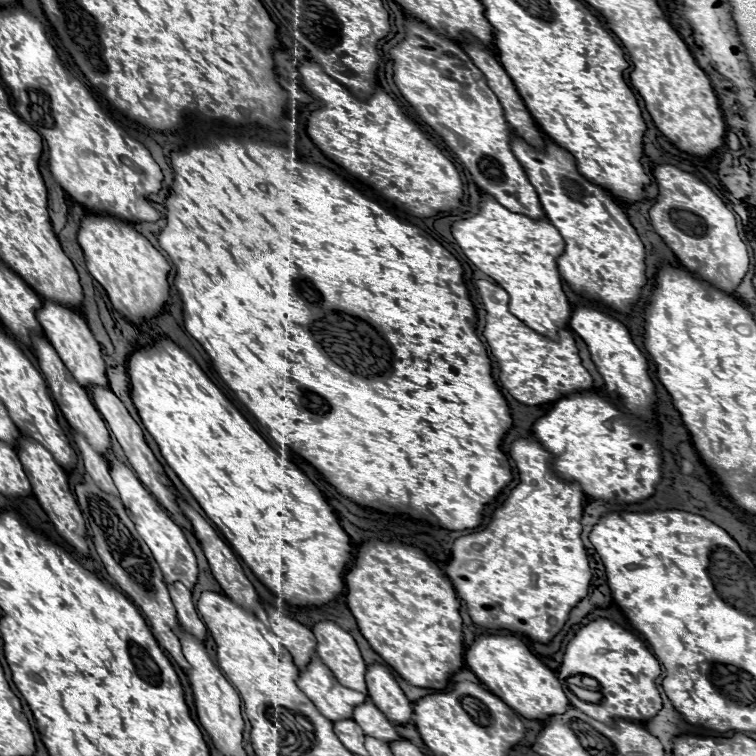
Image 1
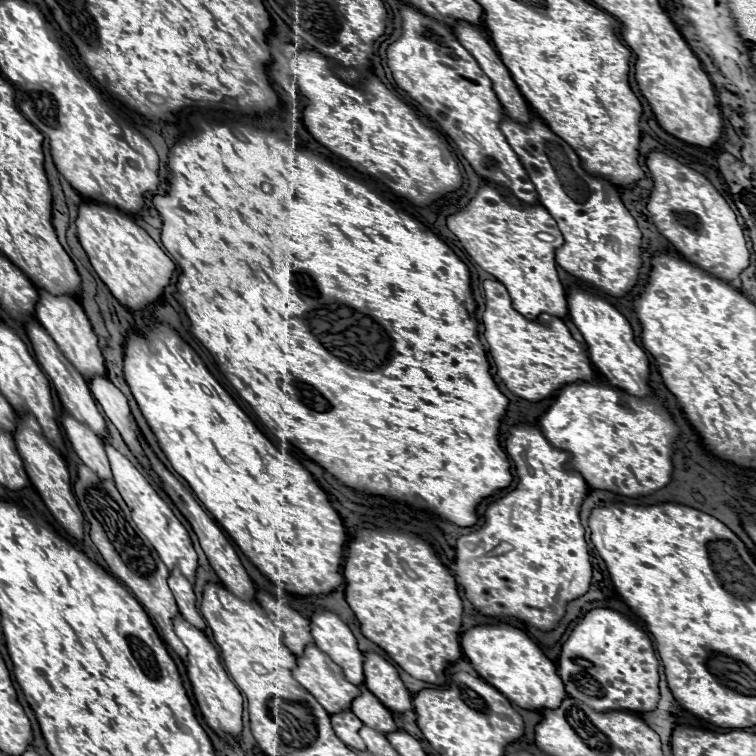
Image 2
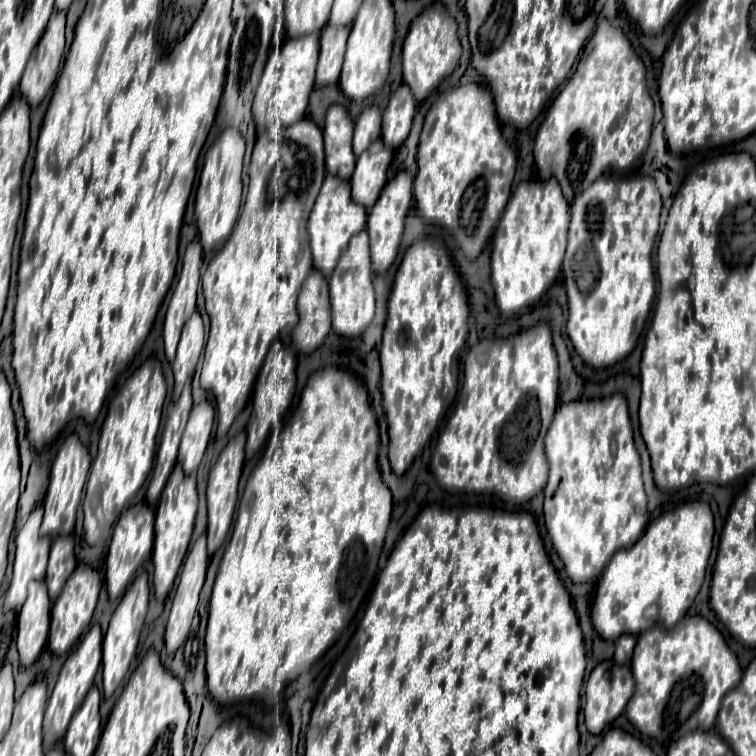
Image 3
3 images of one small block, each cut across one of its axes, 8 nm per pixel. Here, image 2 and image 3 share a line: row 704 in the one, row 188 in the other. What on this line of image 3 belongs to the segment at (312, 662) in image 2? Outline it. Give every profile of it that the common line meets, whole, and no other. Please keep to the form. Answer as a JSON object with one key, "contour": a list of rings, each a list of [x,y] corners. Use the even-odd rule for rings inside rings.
{"contour":[[[326,174],[326,180],[322,184],[322,190],[318,194],[318,200],[308,220],[314,268],[322,272],[326,278],[330,278],[330,272],[334,272],[334,268],[338,266],[338,260],[342,252],[346,252],[350,238],[362,230],[366,230],[366,210],[352,200],[350,184],[332,174]]]}

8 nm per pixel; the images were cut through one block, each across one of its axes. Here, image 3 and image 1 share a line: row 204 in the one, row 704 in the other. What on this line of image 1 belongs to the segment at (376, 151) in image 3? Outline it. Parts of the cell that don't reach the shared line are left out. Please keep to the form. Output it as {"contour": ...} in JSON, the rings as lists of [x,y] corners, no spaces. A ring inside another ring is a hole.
{"contour":[[[364,702],[364,704],[356,706],[352,720],[358,722],[358,726],[364,730],[366,736],[378,738],[378,740],[388,742],[388,744],[400,740],[394,724],[390,724],[388,718],[372,702]]]}

